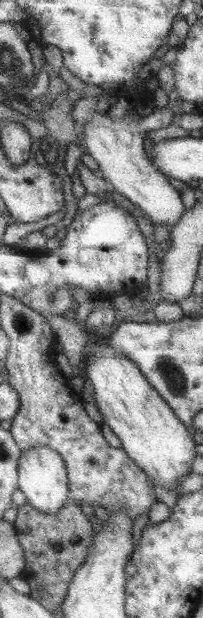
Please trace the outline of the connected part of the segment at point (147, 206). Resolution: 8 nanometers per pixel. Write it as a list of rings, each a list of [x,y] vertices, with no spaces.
[[[168,100],[165,106],[154,108],[147,116],[140,117],[138,121],[128,122],[122,119],[110,119],[106,111],[93,114],[79,129],[84,134],[84,148],[99,166],[101,177],[110,188],[119,192],[126,200],[134,204],[153,224],[163,224],[167,231],[180,220],[185,211],[178,190],[169,183],[166,175],[157,171],[149,161],[144,151],[144,137],[150,130],[166,128],[172,122],[173,101]]]

